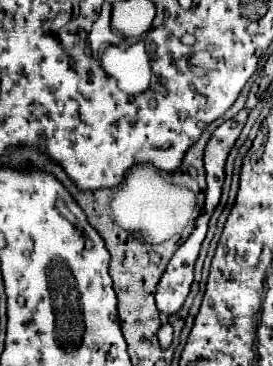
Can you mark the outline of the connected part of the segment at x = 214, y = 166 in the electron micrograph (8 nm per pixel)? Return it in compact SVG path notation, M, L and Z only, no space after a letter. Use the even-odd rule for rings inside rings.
M241 118L238 122L229 120L223 122L211 136L211 140L205 146L205 170L207 170L207 200L203 206L201 216L197 218L197 228L191 234L191 242L193 246L199 246L205 238L207 232L207 220L213 214L215 206L219 204L219 196L221 196L221 186L223 186L223 178L225 178L225 160L233 148L233 144L237 142L241 130L247 118Z

